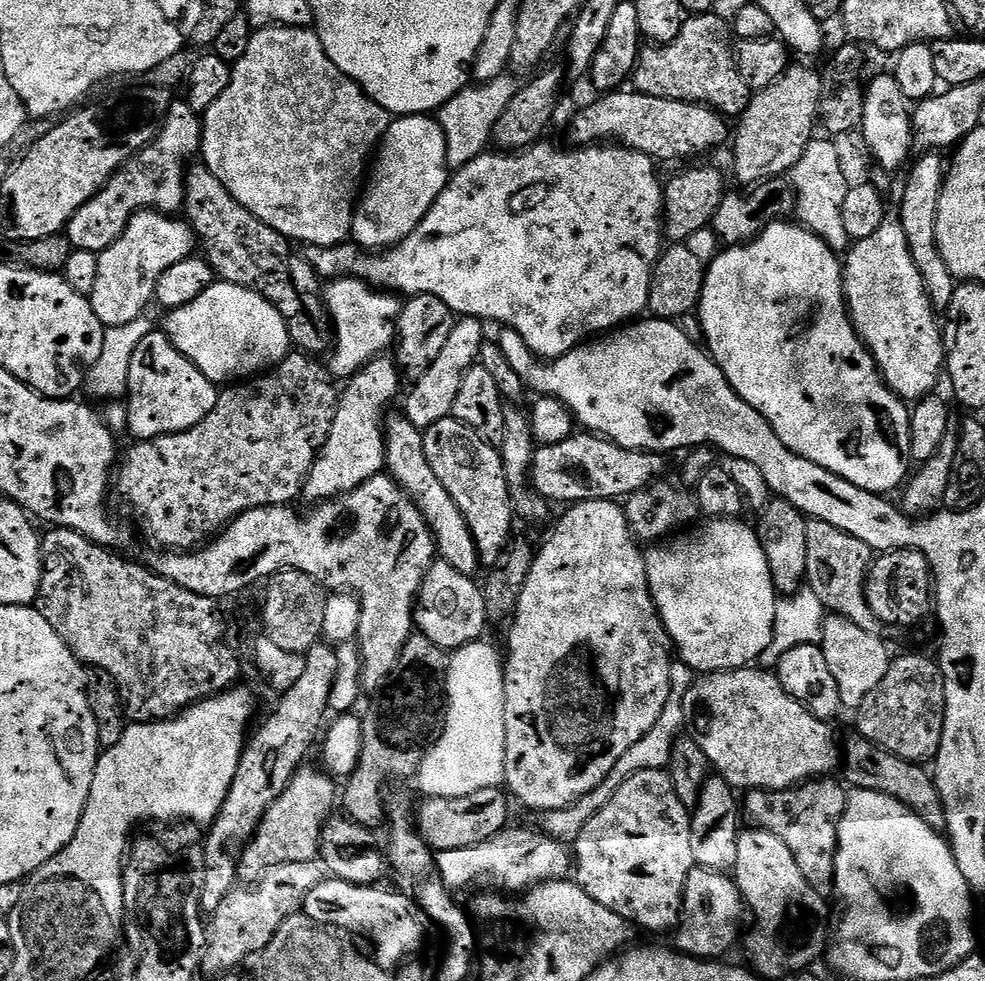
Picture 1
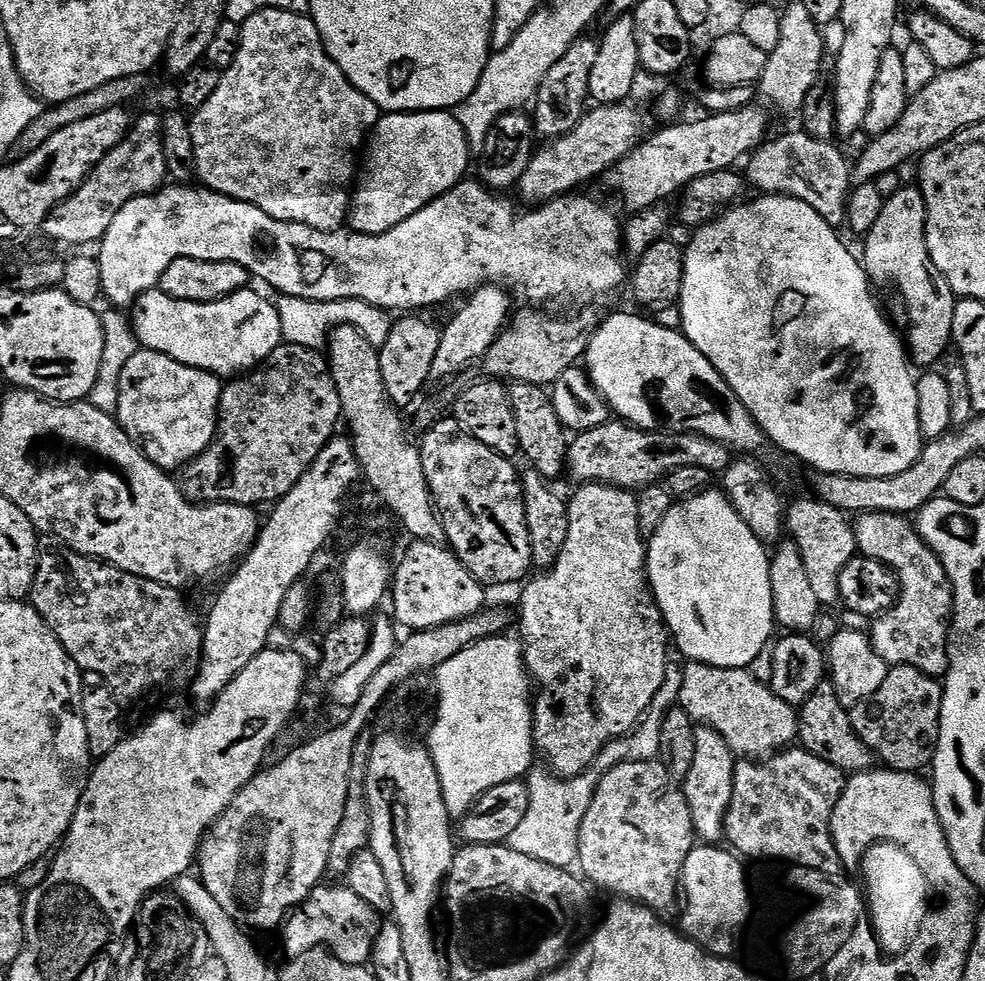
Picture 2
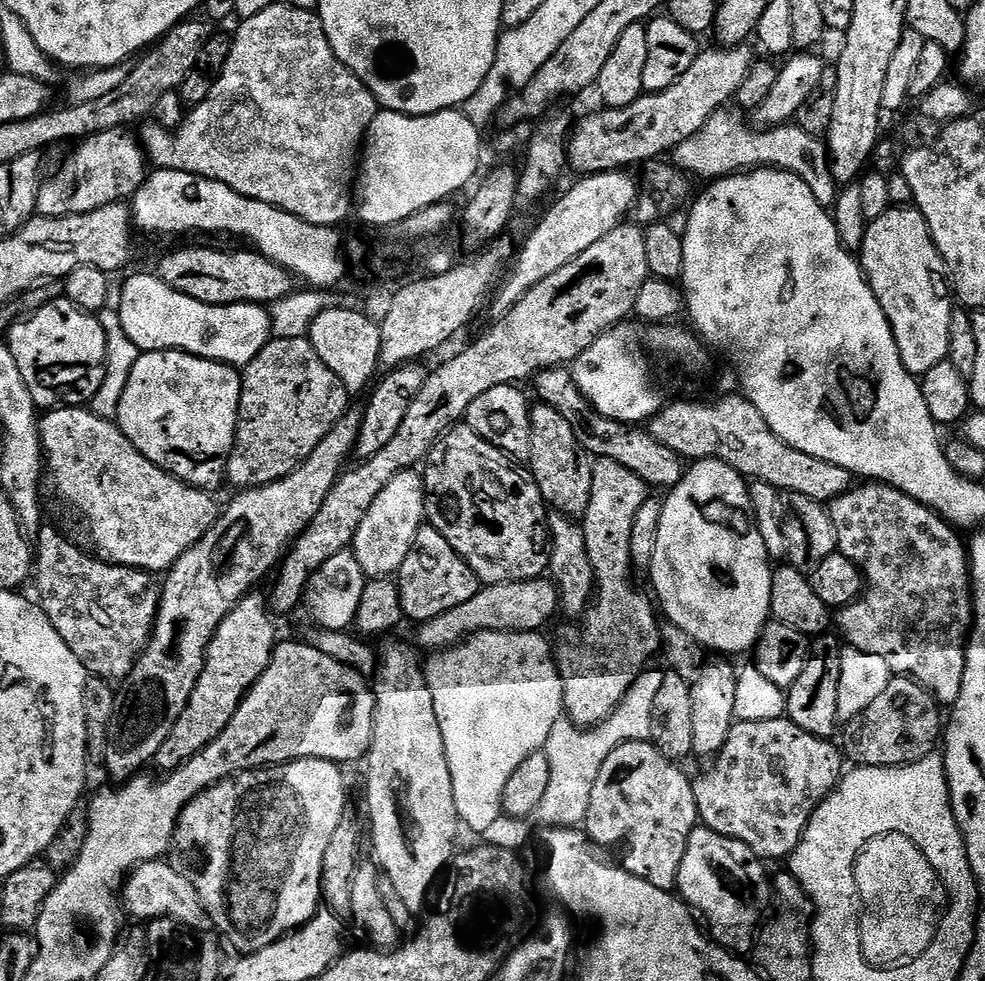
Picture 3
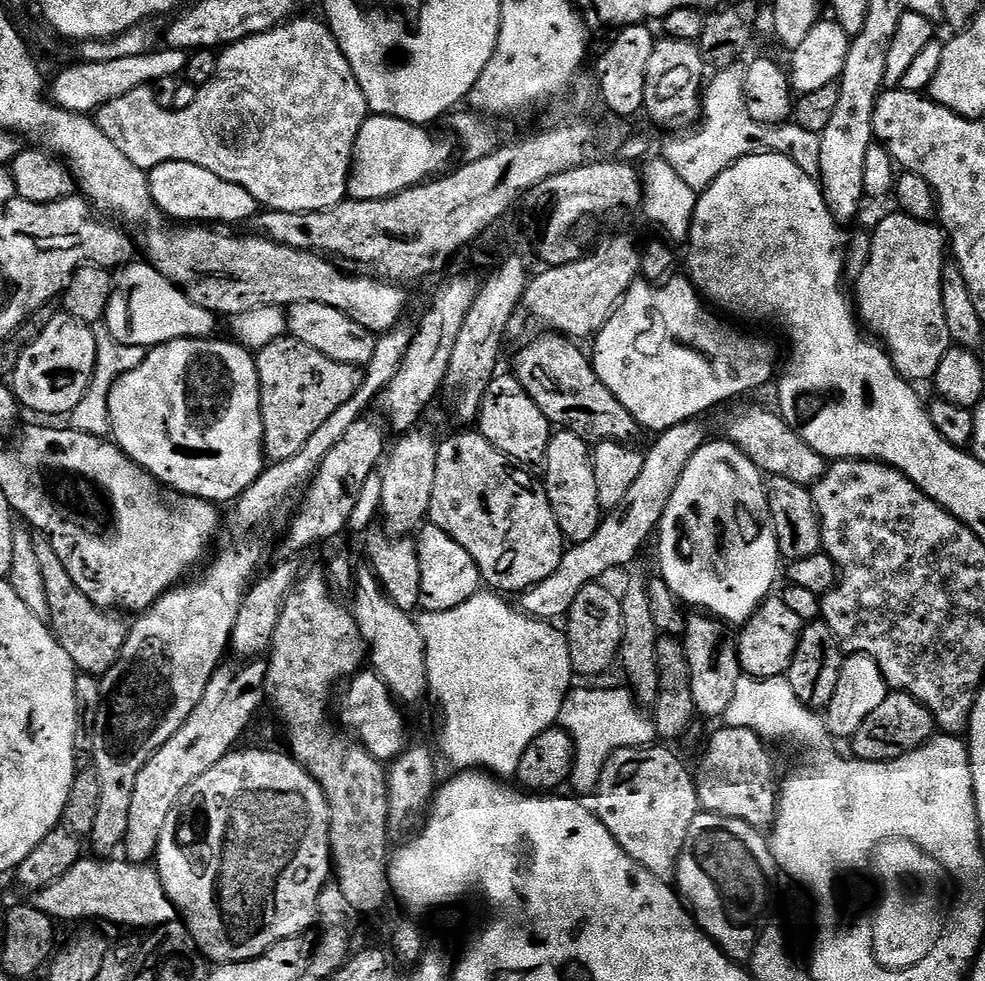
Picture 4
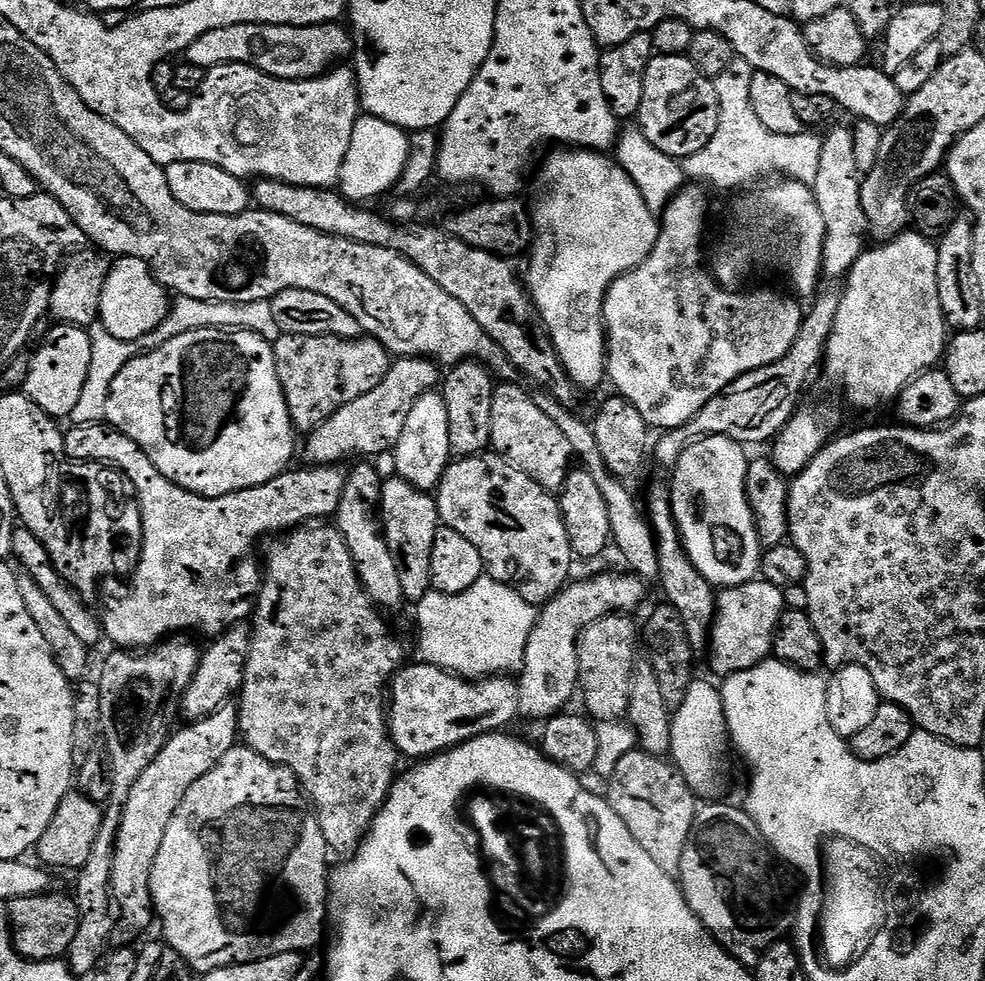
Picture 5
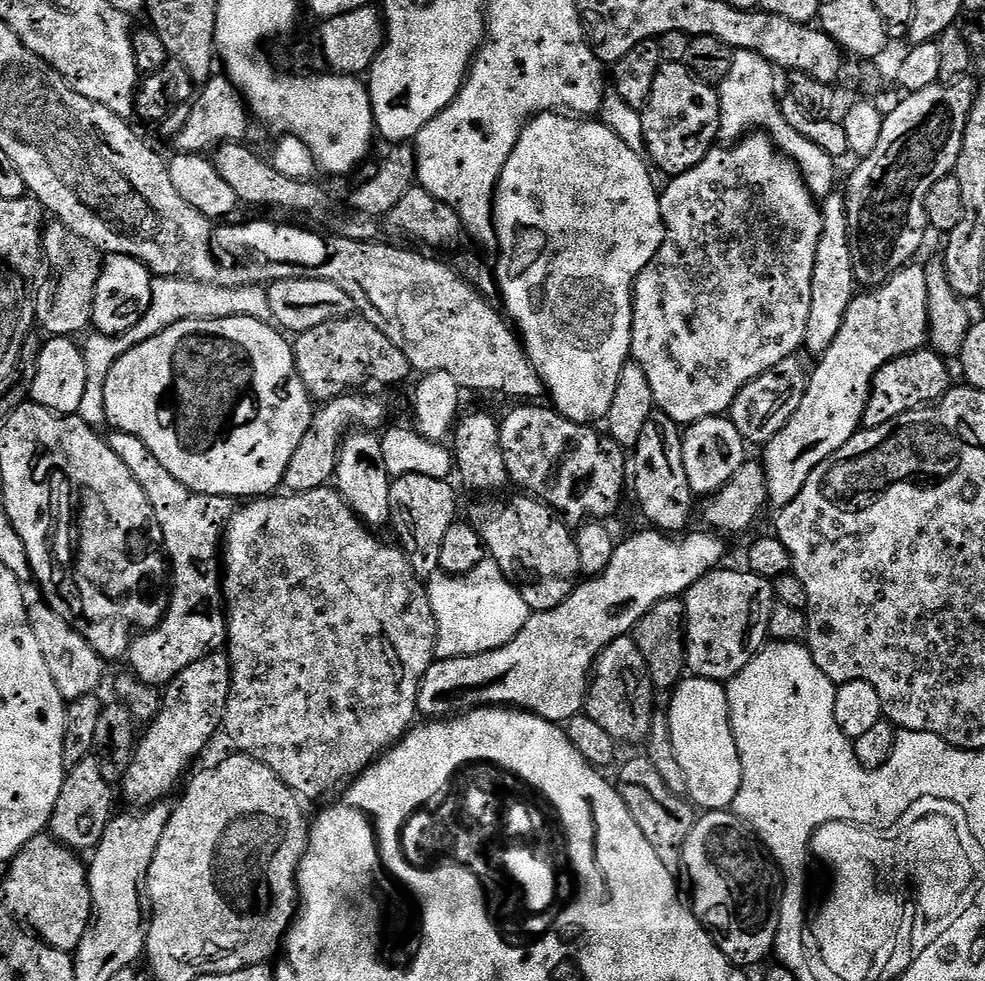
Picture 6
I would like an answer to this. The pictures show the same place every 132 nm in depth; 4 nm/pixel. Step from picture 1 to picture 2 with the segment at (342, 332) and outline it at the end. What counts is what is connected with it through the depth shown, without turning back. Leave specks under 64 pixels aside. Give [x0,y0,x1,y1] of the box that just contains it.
[274,295,394,350]

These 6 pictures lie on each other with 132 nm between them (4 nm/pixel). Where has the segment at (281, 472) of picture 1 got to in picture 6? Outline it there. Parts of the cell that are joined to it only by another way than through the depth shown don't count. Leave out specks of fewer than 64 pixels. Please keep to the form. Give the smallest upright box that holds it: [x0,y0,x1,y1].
[294,314,414,402]

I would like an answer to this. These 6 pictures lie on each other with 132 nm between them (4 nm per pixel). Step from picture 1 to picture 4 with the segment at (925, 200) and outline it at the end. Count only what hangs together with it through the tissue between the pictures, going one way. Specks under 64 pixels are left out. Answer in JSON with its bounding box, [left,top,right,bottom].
[854,214,952,382]

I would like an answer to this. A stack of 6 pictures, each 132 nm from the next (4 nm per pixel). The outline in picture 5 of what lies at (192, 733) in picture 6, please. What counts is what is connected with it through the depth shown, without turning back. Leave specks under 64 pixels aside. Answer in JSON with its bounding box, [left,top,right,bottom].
[180,622,252,722]

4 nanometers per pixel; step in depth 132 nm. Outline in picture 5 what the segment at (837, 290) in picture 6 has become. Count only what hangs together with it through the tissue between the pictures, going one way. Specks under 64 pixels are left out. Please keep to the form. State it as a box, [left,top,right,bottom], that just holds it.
[810,127,870,278]

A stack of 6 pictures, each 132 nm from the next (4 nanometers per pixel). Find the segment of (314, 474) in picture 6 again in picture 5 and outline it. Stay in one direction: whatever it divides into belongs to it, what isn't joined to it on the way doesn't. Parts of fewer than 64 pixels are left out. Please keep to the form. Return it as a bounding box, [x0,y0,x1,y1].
[302,356,442,465]

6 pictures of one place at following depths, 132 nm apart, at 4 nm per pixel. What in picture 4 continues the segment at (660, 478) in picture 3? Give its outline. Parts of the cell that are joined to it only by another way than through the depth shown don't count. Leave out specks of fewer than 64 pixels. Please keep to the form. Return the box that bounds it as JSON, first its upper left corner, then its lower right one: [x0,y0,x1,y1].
[514,334,642,446]

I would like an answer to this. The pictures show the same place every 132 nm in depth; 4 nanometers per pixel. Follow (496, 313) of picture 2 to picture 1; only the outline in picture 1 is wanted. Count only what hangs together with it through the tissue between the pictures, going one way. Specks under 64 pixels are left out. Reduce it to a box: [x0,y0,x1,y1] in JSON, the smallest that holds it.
[402,316,486,430]

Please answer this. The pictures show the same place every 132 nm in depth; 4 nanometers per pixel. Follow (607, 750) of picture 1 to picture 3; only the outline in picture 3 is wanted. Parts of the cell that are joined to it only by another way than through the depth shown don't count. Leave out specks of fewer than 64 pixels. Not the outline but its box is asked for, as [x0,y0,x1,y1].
[554,456,661,729]

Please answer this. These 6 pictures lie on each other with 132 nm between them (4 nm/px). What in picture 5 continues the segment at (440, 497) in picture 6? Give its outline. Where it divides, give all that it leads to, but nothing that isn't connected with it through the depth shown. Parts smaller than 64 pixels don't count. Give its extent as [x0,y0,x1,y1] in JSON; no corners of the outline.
[380,476,442,602]

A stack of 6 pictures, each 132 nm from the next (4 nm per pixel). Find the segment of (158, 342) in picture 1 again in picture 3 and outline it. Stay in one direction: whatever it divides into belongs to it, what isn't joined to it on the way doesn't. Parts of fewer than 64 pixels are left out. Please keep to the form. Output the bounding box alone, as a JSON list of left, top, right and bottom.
[115,352,241,490]

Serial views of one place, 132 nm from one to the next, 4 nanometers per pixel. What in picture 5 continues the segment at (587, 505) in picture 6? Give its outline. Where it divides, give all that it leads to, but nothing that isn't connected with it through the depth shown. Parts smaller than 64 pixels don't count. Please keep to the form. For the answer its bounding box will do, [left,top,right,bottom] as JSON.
[490,382,574,493]

